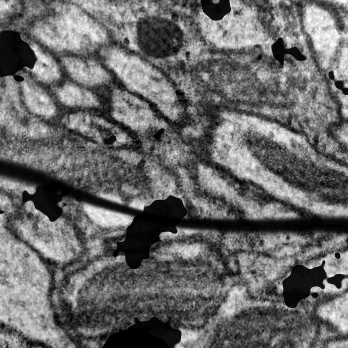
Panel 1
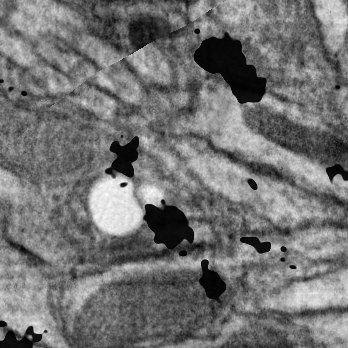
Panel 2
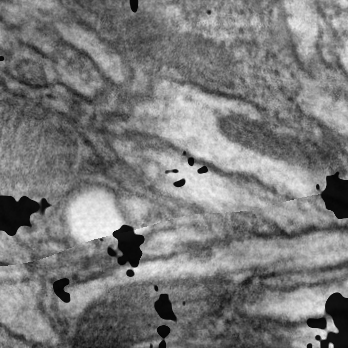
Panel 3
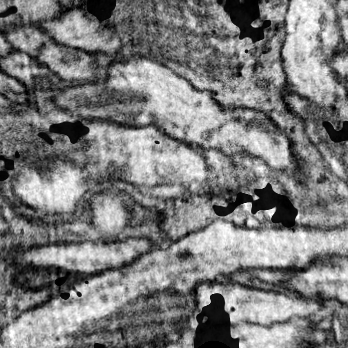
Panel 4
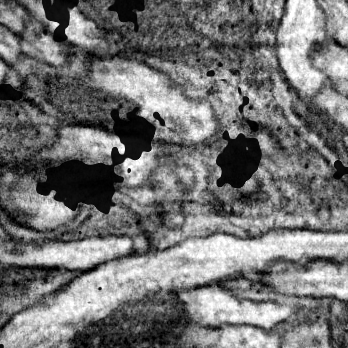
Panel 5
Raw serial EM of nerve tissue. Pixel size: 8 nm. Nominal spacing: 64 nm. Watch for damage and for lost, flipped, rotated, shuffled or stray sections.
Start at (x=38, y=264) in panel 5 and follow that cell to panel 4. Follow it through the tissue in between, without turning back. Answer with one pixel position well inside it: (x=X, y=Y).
(x=89, y=259)

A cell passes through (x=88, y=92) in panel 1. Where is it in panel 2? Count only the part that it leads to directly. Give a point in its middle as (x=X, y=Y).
(x=44, y=82)

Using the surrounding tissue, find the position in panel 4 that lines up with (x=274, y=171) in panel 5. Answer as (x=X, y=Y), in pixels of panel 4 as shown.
(x=270, y=164)

